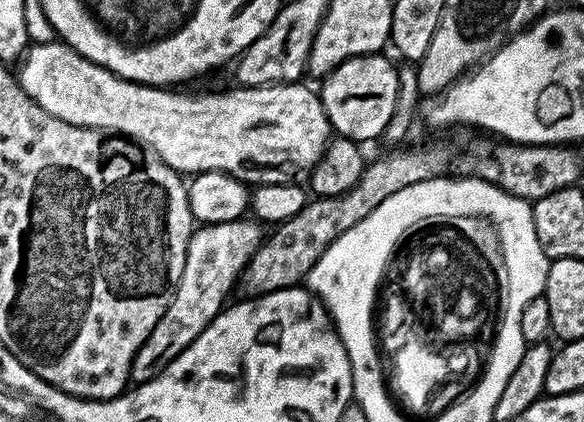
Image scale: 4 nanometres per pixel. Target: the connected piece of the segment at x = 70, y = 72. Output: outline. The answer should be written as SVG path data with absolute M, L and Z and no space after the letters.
M63 41L33 42L19 60L18 78L22 90L46 113L79 127L93 127L115 133L158 156L175 171L191 177L202 171L221 171L249 185L297 183L307 180L314 165L328 148L334 132L319 94L303 82L271 83L269 87L242 87L236 91L216 91L213 95L179 95L179 90L131 83L120 79L110 69L83 59Z

